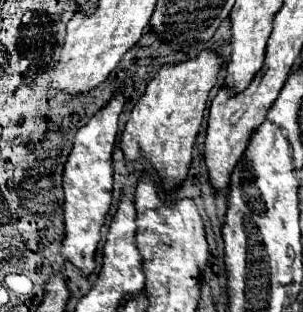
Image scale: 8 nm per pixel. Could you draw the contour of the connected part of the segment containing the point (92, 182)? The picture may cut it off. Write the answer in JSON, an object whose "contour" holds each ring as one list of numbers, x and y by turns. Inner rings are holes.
{"contour":[[116,90,112,100,100,108,86,126,82,126,74,136,72,152,64,166,64,226,66,238,62,244,62,254,74,266,88,276,94,270,94,254,102,236,102,226,112,202,112,152,118,132,118,118,124,108,124,92]]}

